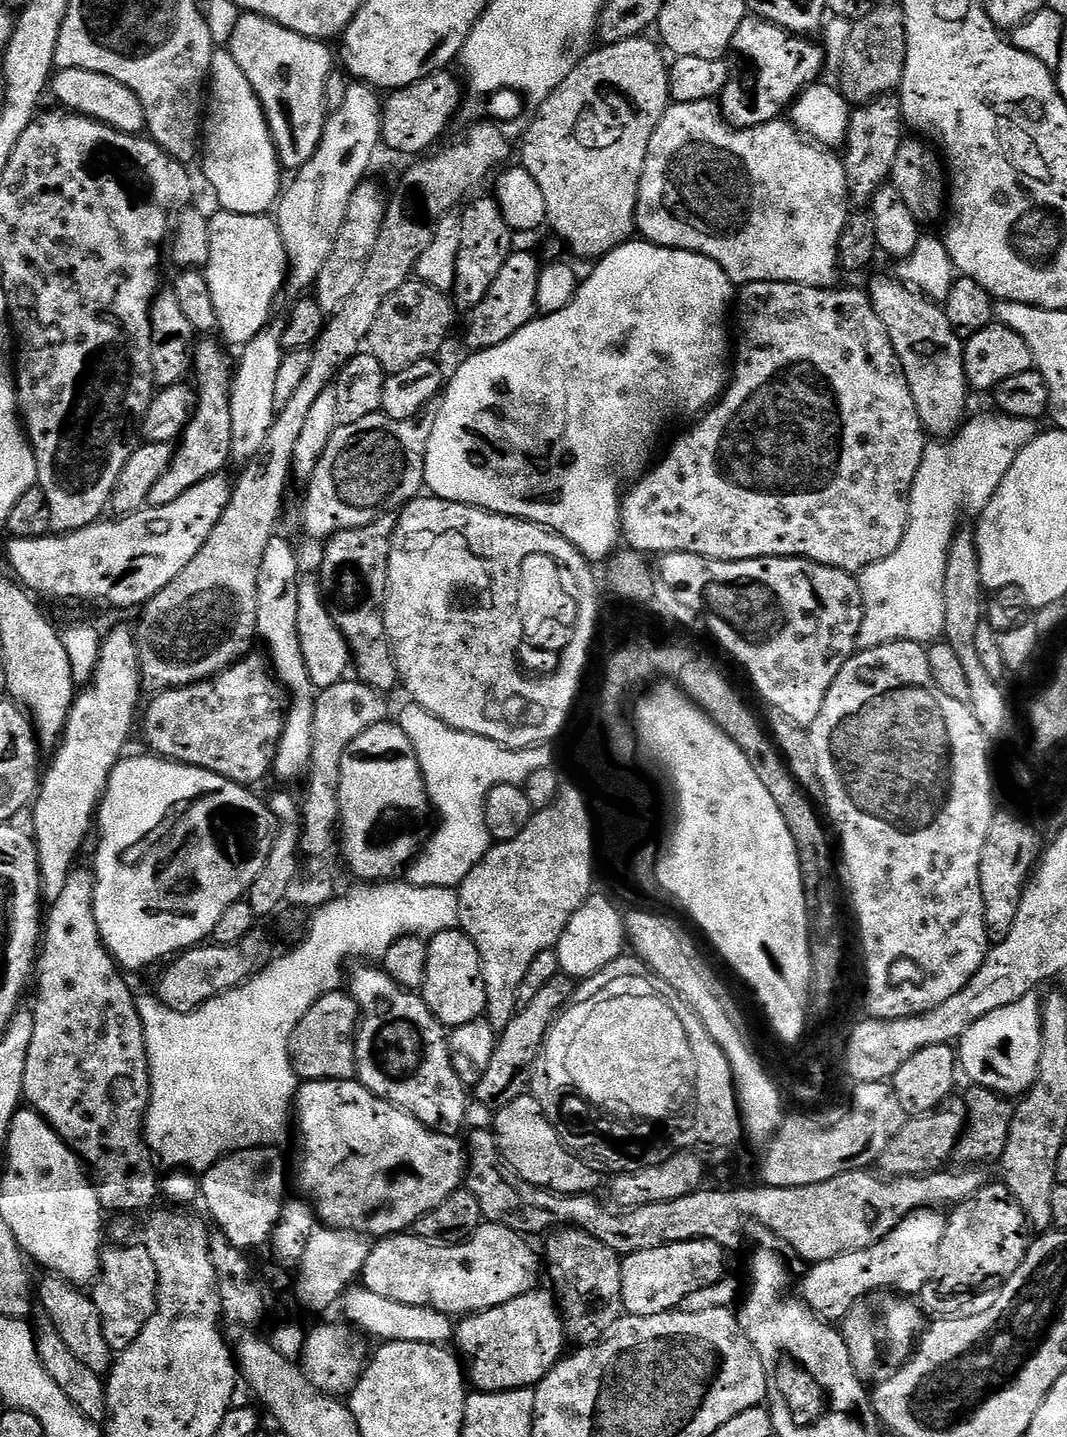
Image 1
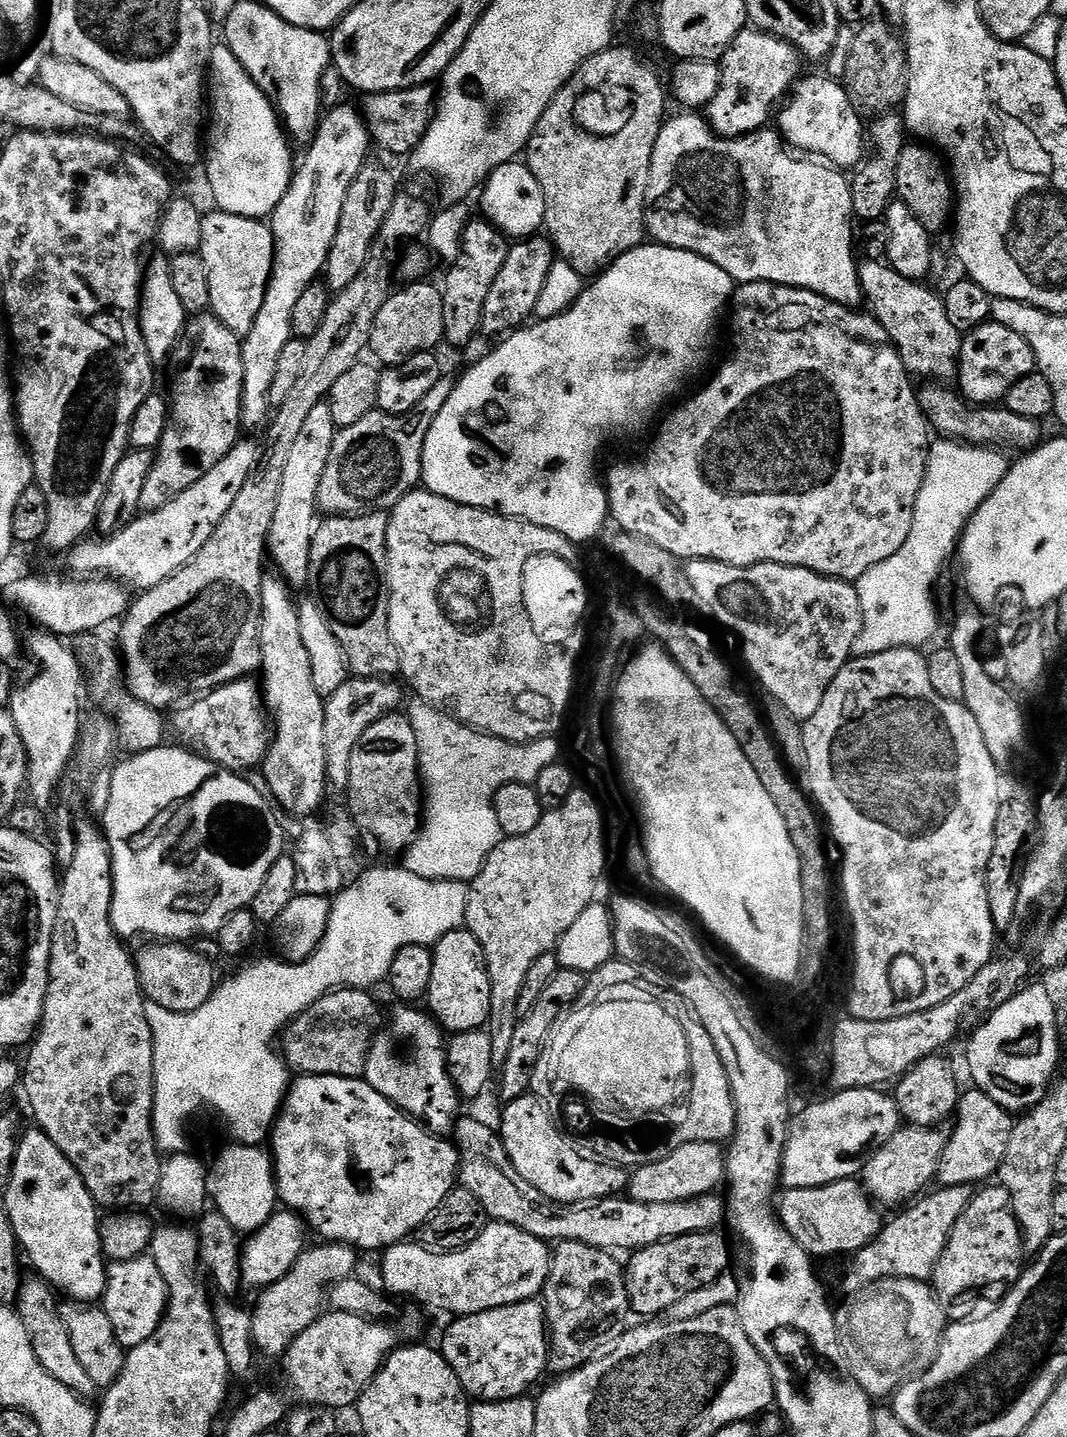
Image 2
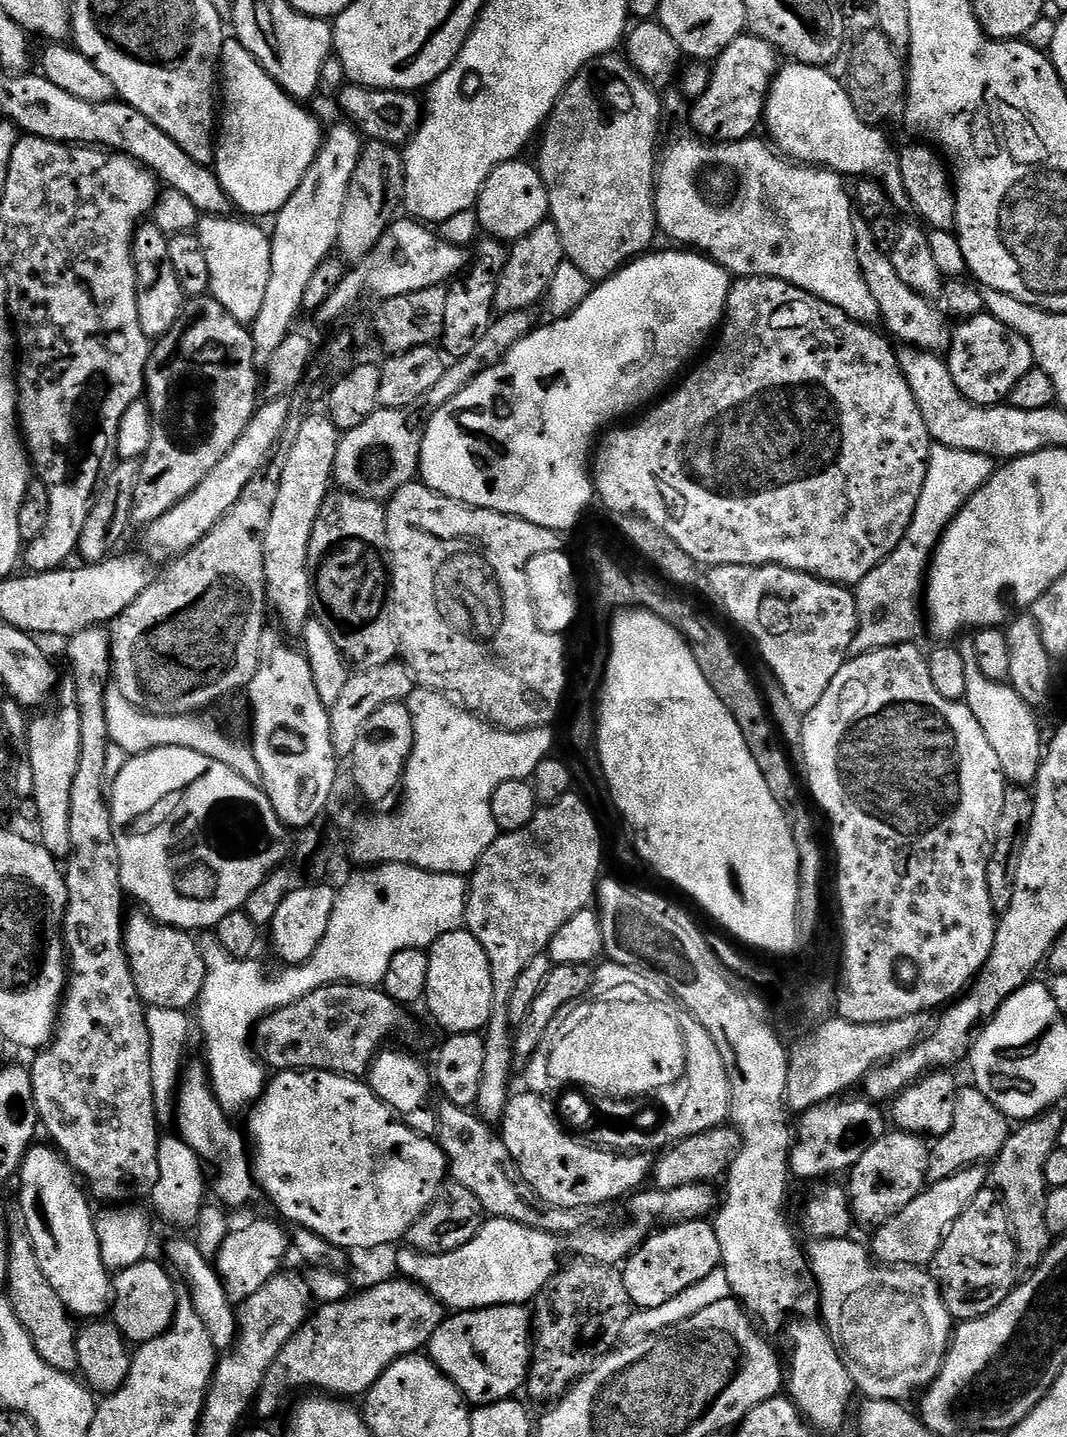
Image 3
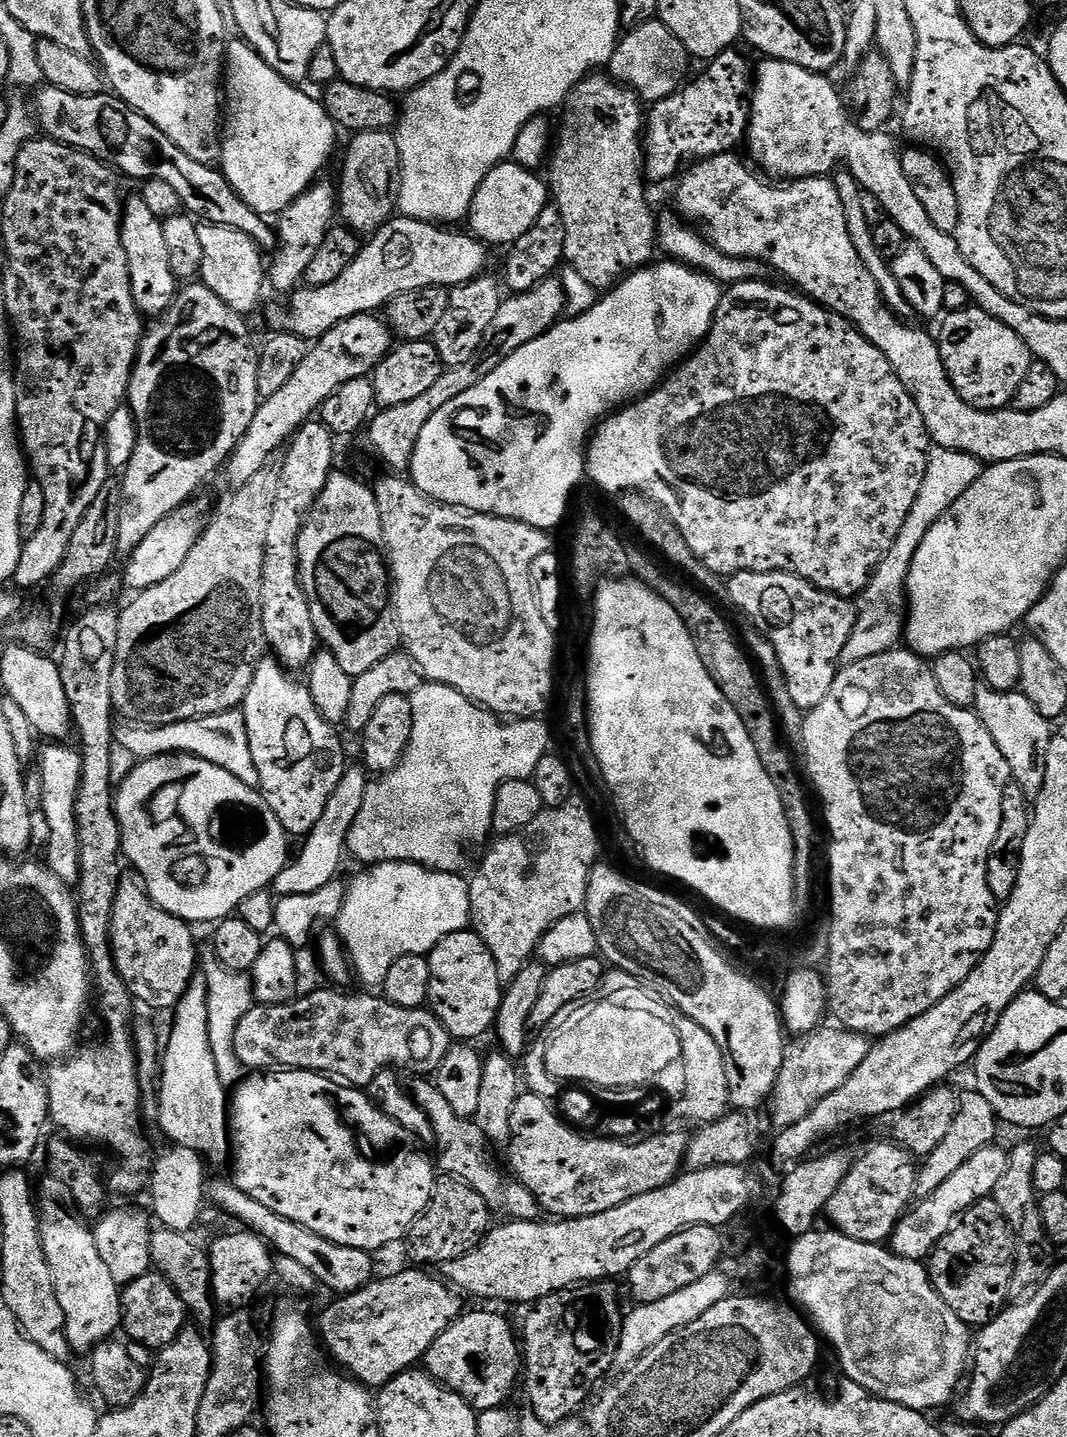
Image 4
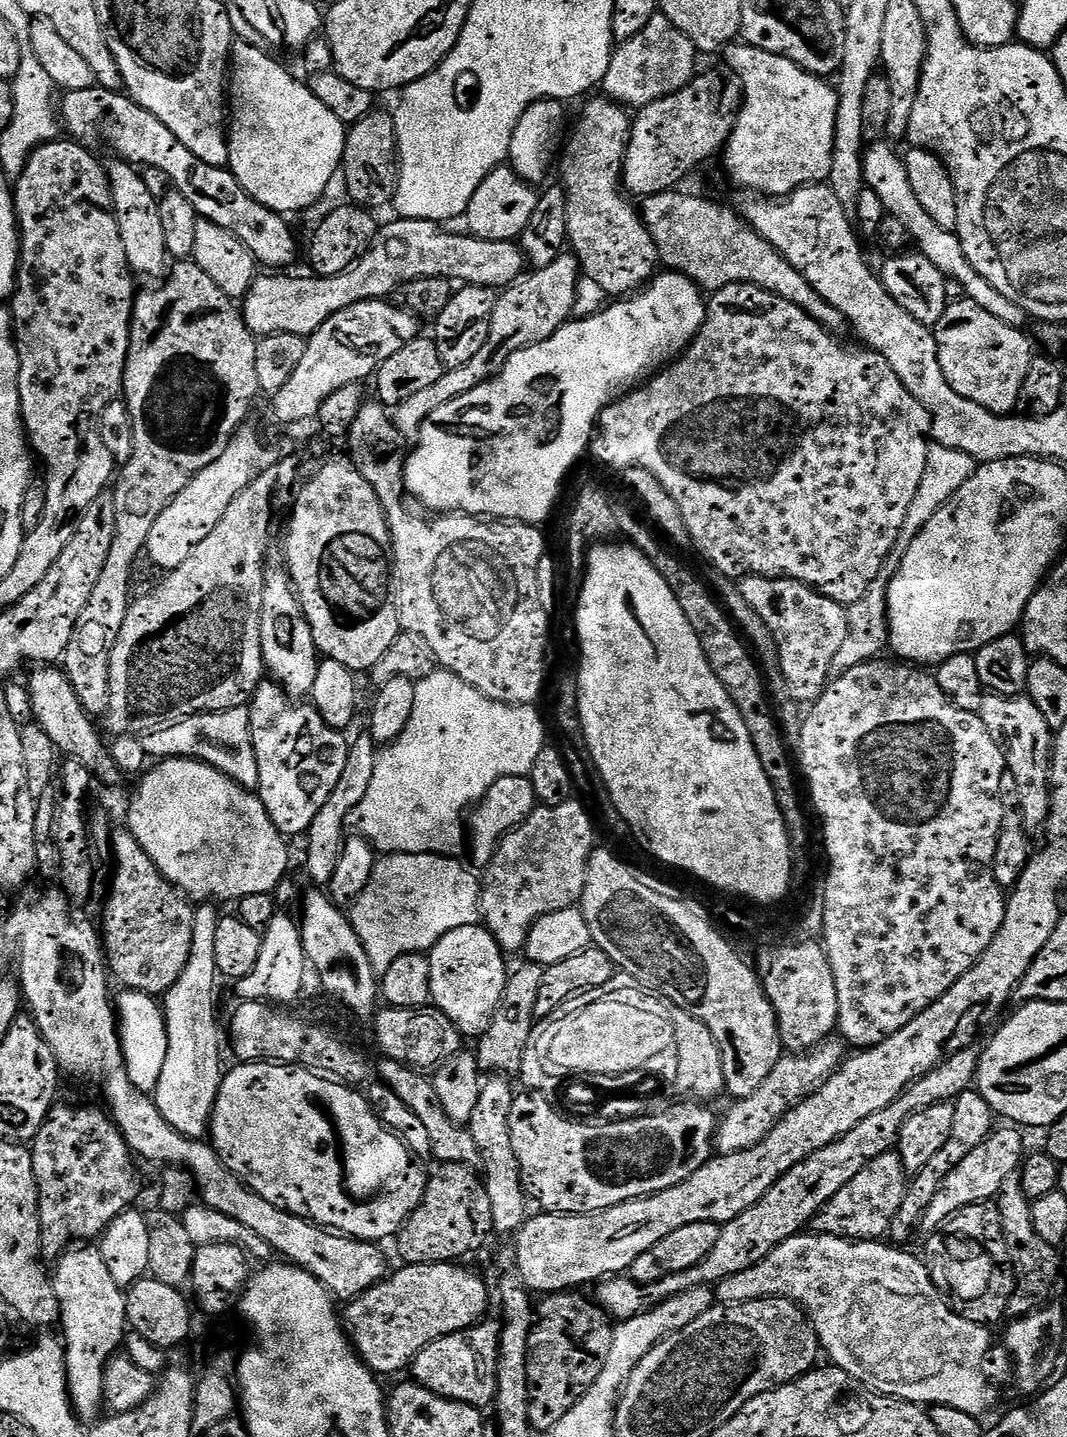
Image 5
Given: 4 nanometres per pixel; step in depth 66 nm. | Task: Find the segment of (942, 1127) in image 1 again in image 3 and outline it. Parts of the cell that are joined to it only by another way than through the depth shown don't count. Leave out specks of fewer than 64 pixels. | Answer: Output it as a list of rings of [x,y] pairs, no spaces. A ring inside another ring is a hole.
[[[890,1130],[858,1162],[847,1177],[846,1191],[848,1205],[852,1207],[852,1215],[857,1221],[871,1226],[882,1226],[890,1218],[894,1218],[918,1193],[924,1191],[928,1180],[928,1163],[932,1157],[925,1137],[910,1132]]]

